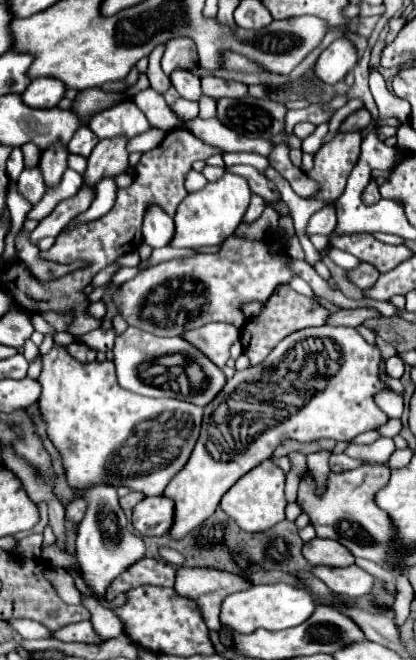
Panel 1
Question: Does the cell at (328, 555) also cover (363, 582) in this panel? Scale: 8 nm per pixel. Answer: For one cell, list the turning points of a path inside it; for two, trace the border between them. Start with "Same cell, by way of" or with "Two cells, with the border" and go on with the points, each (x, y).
Two cells, with the border (309, 567), (331, 566), (332, 568), (345, 568), (355, 563)

